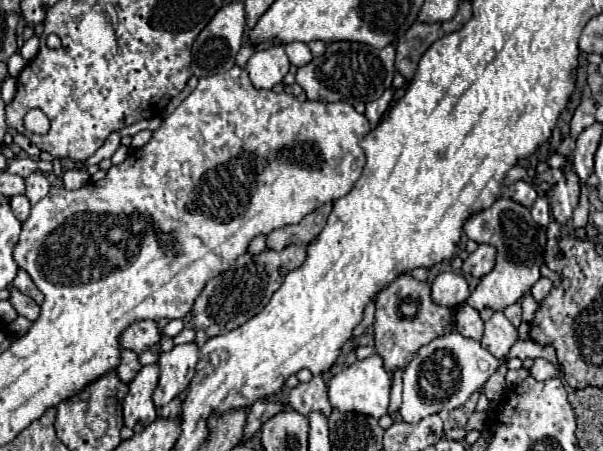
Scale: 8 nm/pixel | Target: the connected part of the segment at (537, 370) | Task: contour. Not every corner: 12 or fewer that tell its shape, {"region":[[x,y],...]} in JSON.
{"region":[[536,358],[530,376],[548,380],[560,370],[546,358]]}

